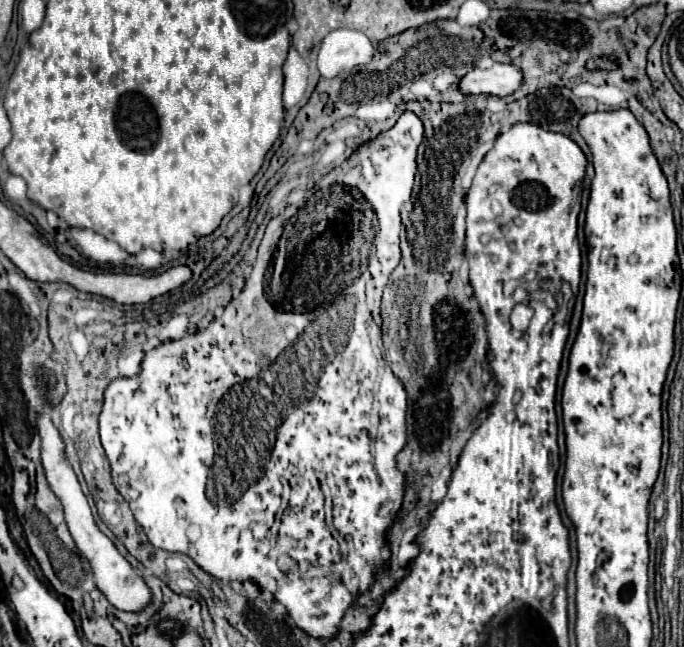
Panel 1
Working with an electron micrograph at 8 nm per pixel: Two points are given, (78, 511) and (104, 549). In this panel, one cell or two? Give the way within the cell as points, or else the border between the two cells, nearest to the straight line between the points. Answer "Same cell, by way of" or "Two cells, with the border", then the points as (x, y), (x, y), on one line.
Same cell, by way of (90, 530)

